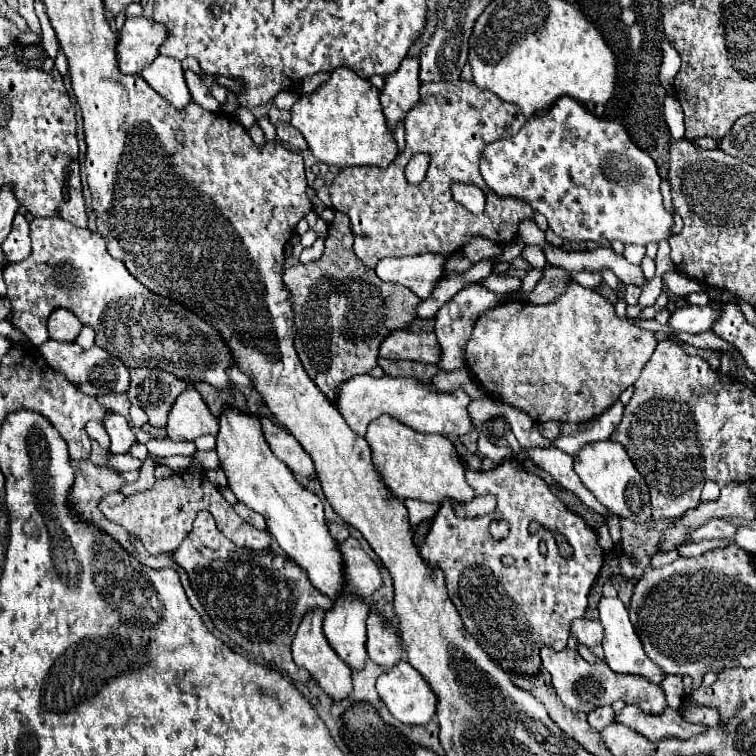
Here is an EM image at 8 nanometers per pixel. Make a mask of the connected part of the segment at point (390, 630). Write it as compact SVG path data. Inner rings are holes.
M374 611L368 615L366 651L368 651L368 659L382 665L384 669L394 667L394 663L398 663L398 659L402 659L404 655L396 627L392 623L390 627L386 627L386 623L382 623L382 617Z

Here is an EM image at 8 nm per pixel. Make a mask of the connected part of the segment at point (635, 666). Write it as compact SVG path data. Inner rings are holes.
M602 597L598 603L598 613L600 613L600 623L604 627L604 639L602 639L604 657L606 657L606 663L610 665L610 669L616 673L642 675L642 677L650 679L652 683L660 683L664 679L664 671L658 665L654 665L648 659L648 655L644 653L642 643L628 619L628 609L624 607L624 603L618 597Z

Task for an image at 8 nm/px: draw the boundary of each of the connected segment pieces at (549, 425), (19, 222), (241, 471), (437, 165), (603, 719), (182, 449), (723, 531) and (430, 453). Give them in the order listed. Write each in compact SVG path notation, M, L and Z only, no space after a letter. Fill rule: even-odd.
M549 421L540 425L540 433L546 437L546 439L556 439L558 433L560 433L562 423L556 421Z
M16 215L10 235L2 243L4 255L8 261L24 261L30 255L30 229L24 215Z
M224 407L216 439L220 469L226 473L228 487L236 499L266 519L272 537L294 563L308 571L308 577L318 591L328 595L332 601L342 595L342 555L324 523L322 503L314 493L306 491L294 479L292 471L270 451L270 445L262 437L258 415L236 407Z
M456 79L450 83L422 83L420 85L420 103L406 115L406 149L386 167L346 167L330 185L332 207L350 217L352 233L354 233L354 253L364 263L364 267L374 269L376 263L384 257L406 257L420 253L442 253L450 255L460 245L464 245L472 235L482 235L486 239L494 239L500 243L512 243L516 239L518 223L526 217L532 217L532 207L522 203L522 199L498 199L494 191L490 191L478 171L478 163L482 159L482 151L486 143L494 143L498 139L506 139L516 135L520 127L526 123L520 107L514 103L506 103L498 99L492 91L484 91L474 87L472 81ZM416 153L430 153L432 163L428 167L428 177L422 185L408 185L404 179L404 167ZM450 183L472 183L478 185L488 197L488 209L482 215L472 215L466 207L454 201L450 193Z
M602 707L602 709L596 709L594 713L588 713L588 723L596 731L602 731L602 727L612 725L614 723L614 711L612 711L612 707Z
M154 439L154 441L148 441L146 443L148 451L152 455L158 455L158 457L172 457L172 455L194 455L196 453L196 447L194 443L176 443L176 441L170 441L170 439Z
M712 519L712 521L704 523L704 525L698 525L696 529L692 529L690 535L678 547L698 543L702 539L732 539L734 533L736 533L734 525L730 525L730 523L722 521L722 519Z
M386 415L374 419L368 425L366 441L372 447L374 463L382 473L384 483L398 499L416 501L442 501L442 497L454 497L458 501L472 501L474 491L464 479L464 465L454 445L442 435L424 435L404 423L398 423Z

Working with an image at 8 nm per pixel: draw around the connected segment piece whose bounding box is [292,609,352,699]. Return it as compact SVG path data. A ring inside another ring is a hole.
M322 609L308 611L302 617L302 623L300 623L300 627L298 627L296 635L294 635L294 641L292 641L292 657L294 657L294 663L298 667L308 669L308 673L312 675L312 679L316 679L318 685L332 699L346 699L346 695L352 691L352 679L350 679L352 669L330 647L328 639L324 637L324 631L322 631L322 619L324 619L324 611Z

